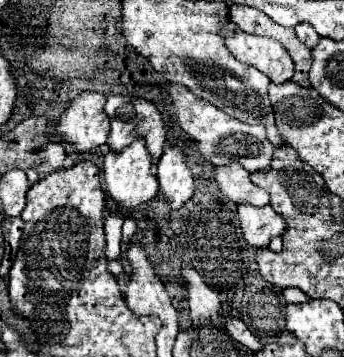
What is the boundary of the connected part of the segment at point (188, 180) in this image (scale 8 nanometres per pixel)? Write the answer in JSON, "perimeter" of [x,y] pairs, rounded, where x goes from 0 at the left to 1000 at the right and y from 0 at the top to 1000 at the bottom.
{"perimeter":[[[488,415],[453,459],[465,538],[500,588],[529,583],[564,543],[564,499],[517,415]]]}

